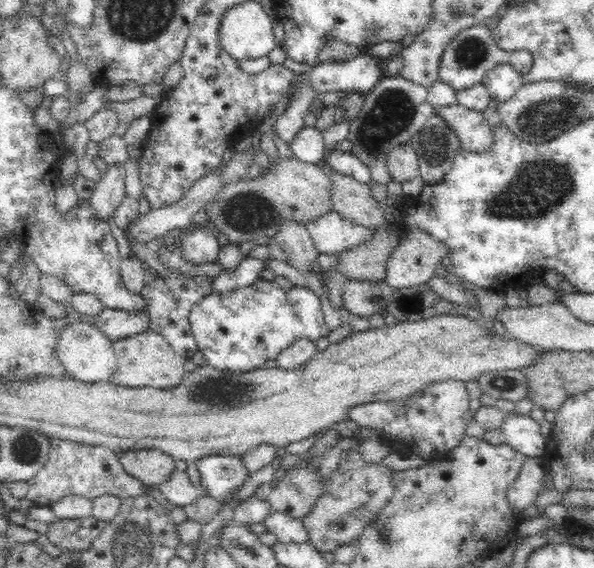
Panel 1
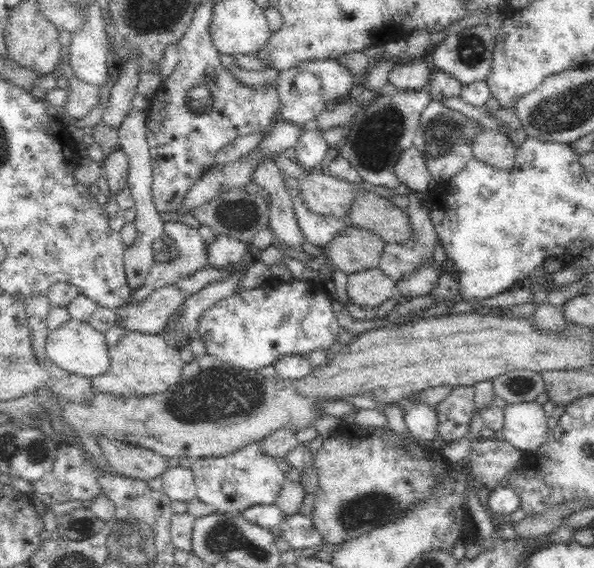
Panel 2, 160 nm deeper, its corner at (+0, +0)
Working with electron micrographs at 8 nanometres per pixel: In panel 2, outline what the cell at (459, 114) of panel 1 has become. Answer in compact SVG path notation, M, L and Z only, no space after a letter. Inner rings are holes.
M482 128L475 136L473 158L498 170L512 172L515 165L515 150L510 137Z

